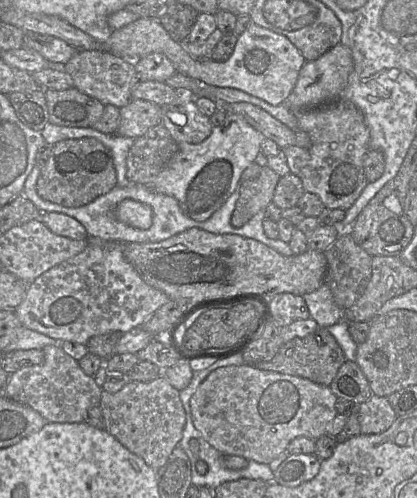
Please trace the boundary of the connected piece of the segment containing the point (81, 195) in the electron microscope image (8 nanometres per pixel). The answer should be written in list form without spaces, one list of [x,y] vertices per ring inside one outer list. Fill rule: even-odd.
[[[92,137],[65,139],[53,145],[52,154],[37,180],[37,193],[47,201],[76,208],[87,205],[117,186],[117,174],[111,151]]]

